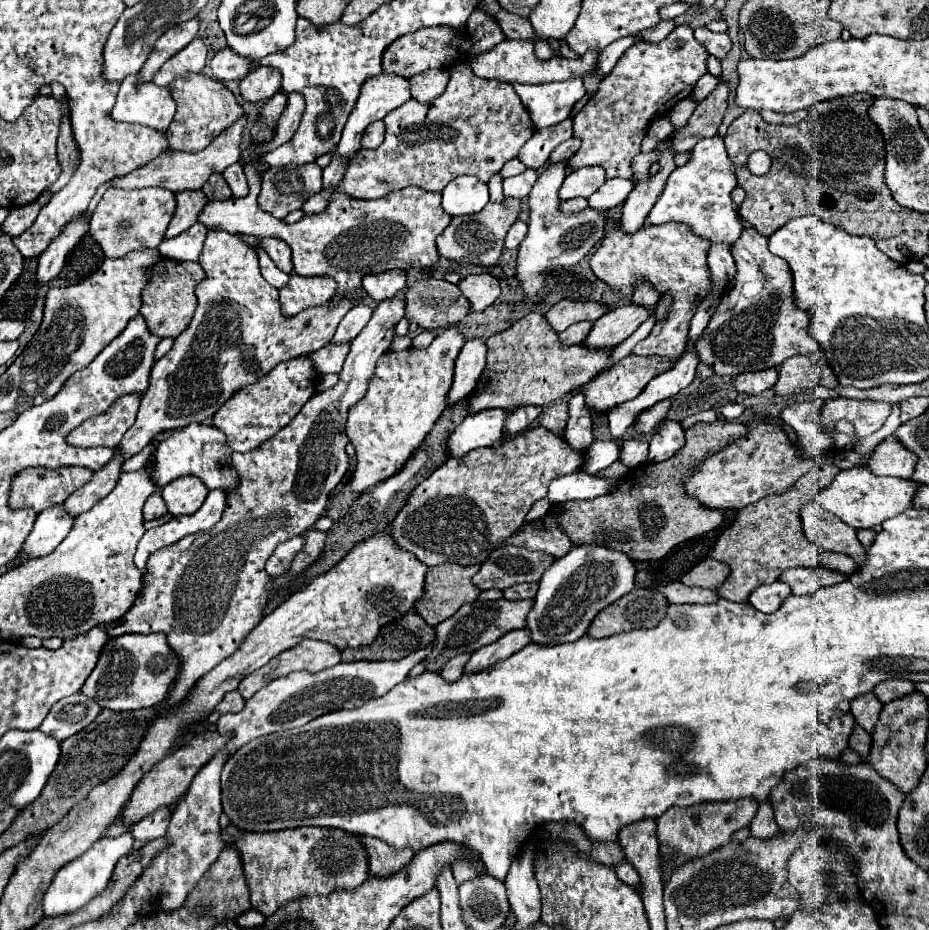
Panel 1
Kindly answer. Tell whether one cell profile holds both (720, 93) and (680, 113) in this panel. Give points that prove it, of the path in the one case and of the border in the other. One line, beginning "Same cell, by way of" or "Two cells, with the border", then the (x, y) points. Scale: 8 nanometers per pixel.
Two cells, with the border (675, 130), (679, 130), (681, 127), (684, 127), (687, 124), (689, 117), (691, 117), (691, 115), (695, 112), (696, 103)

